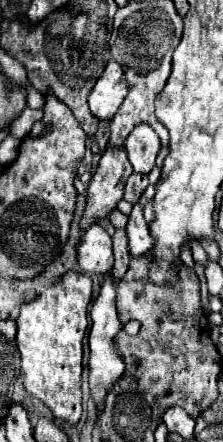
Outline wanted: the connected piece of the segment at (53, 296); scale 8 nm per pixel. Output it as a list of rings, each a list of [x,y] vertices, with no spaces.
[[[69,271],[45,295],[25,303],[17,317],[17,349],[21,353],[21,375],[25,391],[41,399],[53,417],[75,425],[81,417],[81,371],[83,335],[87,329],[87,307],[91,303],[91,279]]]

